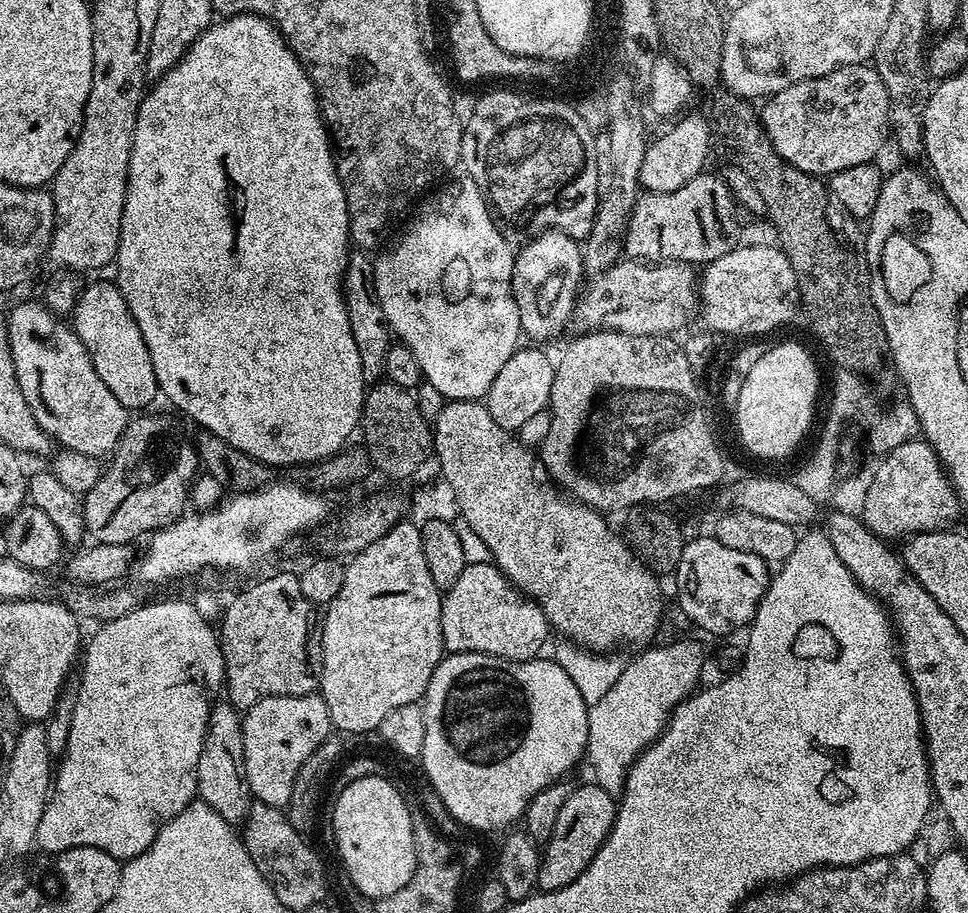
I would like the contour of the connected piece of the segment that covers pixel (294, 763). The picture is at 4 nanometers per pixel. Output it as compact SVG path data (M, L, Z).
M267 696L243 713L244 779L259 803L283 809L291 800L295 778L310 754L333 731L323 696Z

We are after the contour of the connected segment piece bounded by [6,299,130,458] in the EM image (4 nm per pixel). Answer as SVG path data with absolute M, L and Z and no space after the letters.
M39 299L24 300L9 310L6 323L14 358L14 374L18 378L22 398L26 398L26 406L30 406L38 426L46 435L53 441L61 440L64 448L78 454L104 458L116 449L130 419L130 412L122 406L122 402L118 402L118 398L114 398L114 394L110 394L110 386L98 378L98 370L94 370L94 362L90 362L86 346L76 331L63 322L59 315L52 313Z

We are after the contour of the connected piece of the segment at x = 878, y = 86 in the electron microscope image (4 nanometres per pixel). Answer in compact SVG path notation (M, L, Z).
M871 63L851 64L835 68L813 80L803 80L786 86L782 91L767 97L768 104L759 109L758 115L768 141L778 155L798 170L811 176L823 177L838 170L850 170L850 166L871 164L877 158L884 139L889 139L889 106L882 78Z

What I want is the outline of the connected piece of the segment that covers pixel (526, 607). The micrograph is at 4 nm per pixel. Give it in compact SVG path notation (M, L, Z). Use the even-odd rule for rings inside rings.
M491 562L465 563L454 586L443 593L440 621L445 649L453 652L481 652L503 660L535 660L550 632L548 619L537 604L516 591Z

